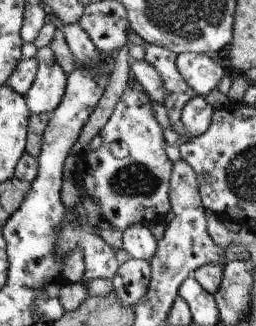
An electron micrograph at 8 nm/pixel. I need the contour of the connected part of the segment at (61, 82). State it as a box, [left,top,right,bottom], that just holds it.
[25,46,68,115]

